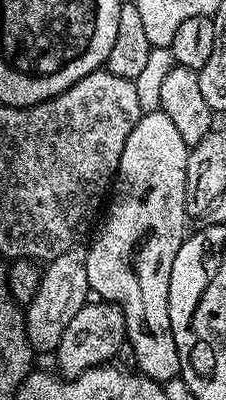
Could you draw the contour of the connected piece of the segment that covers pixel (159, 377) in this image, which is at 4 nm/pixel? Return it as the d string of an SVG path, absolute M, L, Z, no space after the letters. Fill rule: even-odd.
M159 111L145 113L130 131L126 147L122 147L120 170L110 186L110 196L103 214L104 226L100 234L87 246L87 278L89 287L98 291L102 301L118 303L124 313L124 335L135 350L136 369L152 381L161 383L180 375L178 347L174 343L174 331L170 327L170 267L174 267L174 255L182 247L186 236L186 163L190 147L178 135L174 123Z

